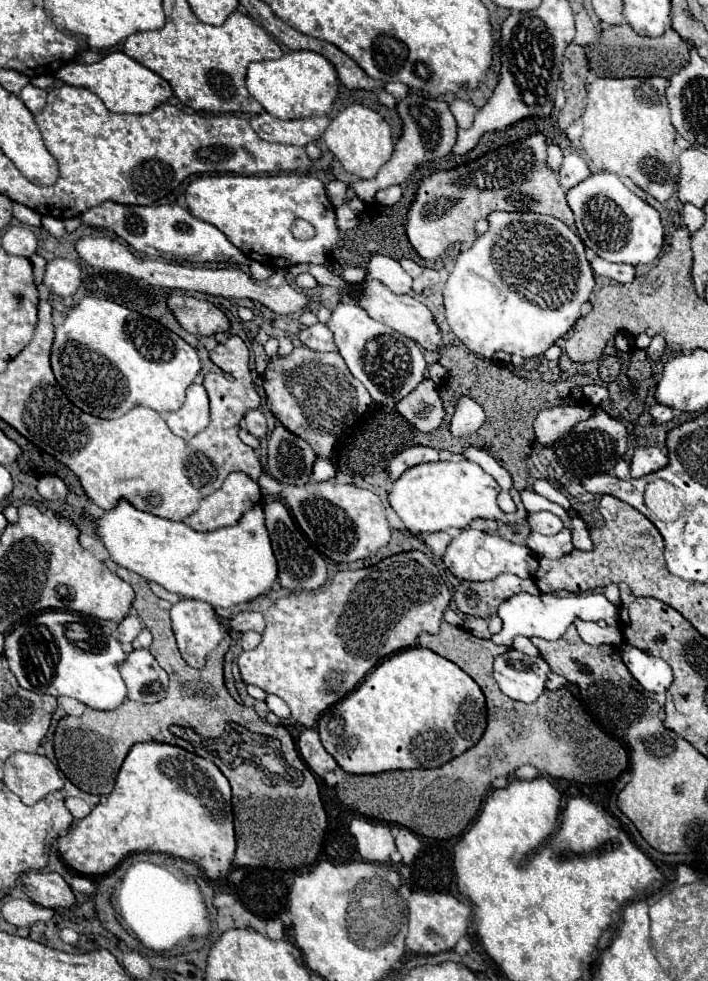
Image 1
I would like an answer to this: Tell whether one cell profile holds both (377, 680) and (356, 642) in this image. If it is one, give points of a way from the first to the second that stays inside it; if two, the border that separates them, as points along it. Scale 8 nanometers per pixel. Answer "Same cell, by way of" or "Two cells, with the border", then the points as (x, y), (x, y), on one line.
Two cells, with the border (330, 708), (338, 701), (341, 701), (347, 694), (350, 694), (365, 679), (365, 676), (371, 670), (374, 670), (385, 658), (402, 649), (418, 645)

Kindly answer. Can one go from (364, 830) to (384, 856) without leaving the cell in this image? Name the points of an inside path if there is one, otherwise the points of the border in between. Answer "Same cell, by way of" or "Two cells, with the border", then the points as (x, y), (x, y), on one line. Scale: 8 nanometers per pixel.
Same cell, by way of (377, 843)

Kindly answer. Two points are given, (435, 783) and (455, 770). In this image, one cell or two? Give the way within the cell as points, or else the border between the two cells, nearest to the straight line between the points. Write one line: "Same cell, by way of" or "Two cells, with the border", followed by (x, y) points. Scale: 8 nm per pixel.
Same cell, by way of (447, 781)

